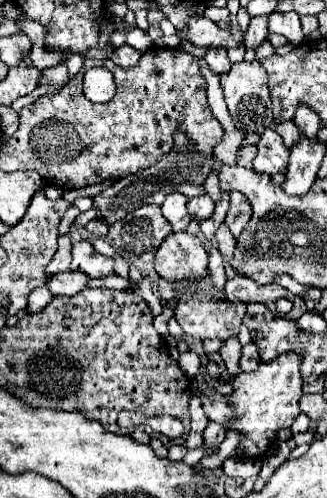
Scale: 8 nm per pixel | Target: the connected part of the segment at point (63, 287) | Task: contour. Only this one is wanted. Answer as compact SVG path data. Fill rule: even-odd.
M66 271L66 273L58 273L54 277L50 277L48 287L52 291L52 295L76 295L80 293L86 283L88 283L88 275L80 273L80 271Z

